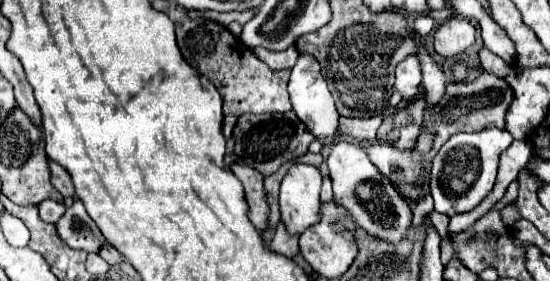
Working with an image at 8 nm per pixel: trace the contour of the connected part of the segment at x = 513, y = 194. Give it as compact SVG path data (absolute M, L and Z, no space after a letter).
M514 180L511 182L511 184L507 188L507 192L505 193L505 196L493 206L492 210L501 210L504 208L507 204L511 203L512 201L516 200L518 196L518 189L519 183L517 180Z

